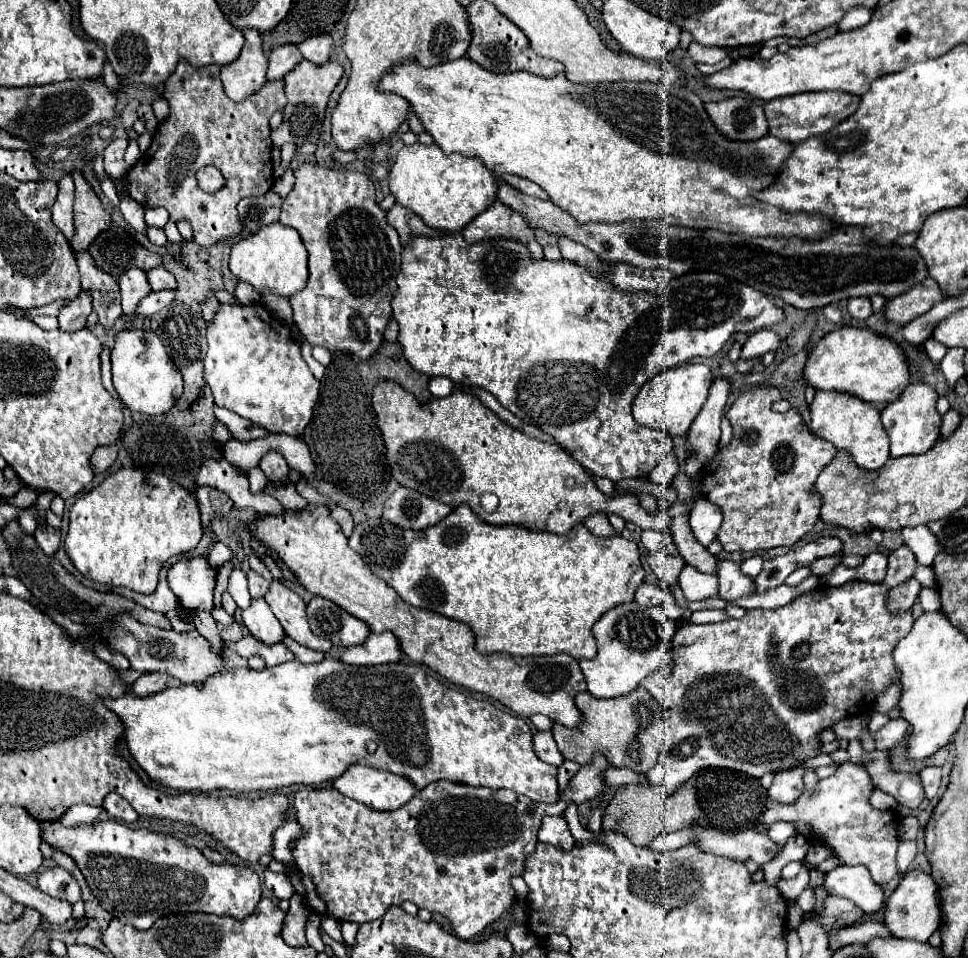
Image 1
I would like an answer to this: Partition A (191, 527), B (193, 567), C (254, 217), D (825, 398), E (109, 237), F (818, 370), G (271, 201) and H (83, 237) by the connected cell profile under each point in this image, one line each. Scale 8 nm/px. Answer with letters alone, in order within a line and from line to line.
A
B
C G
D
E
F
H

